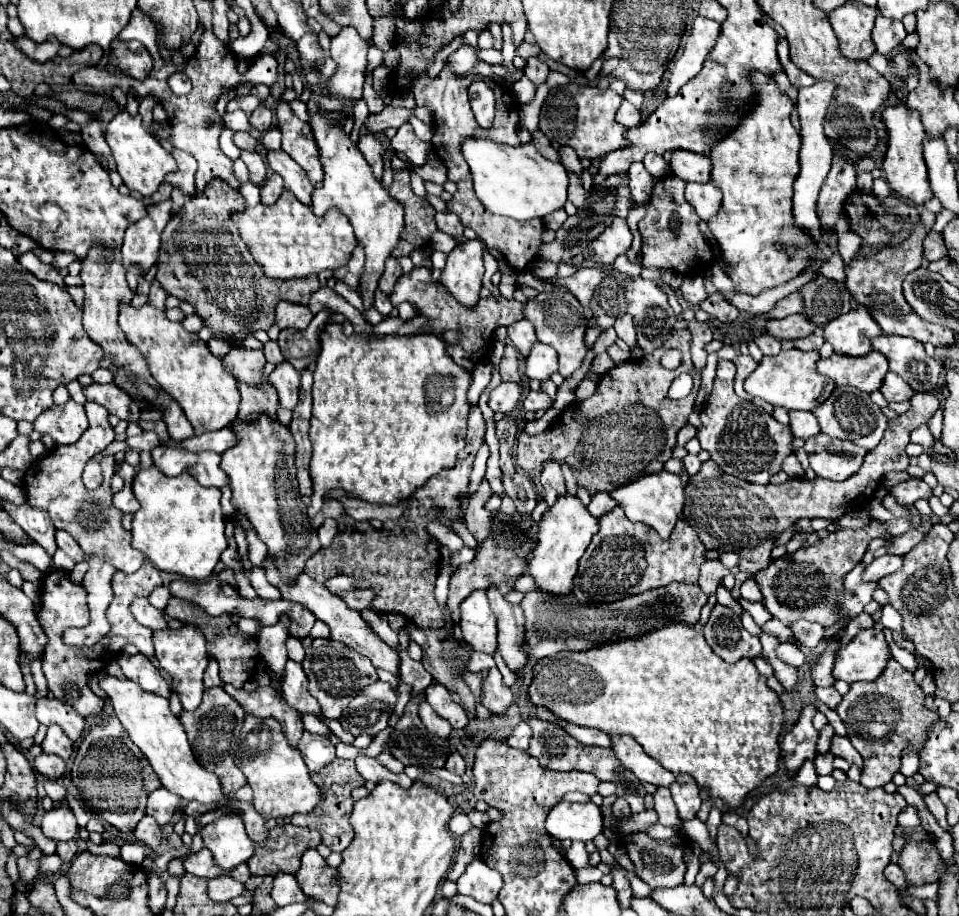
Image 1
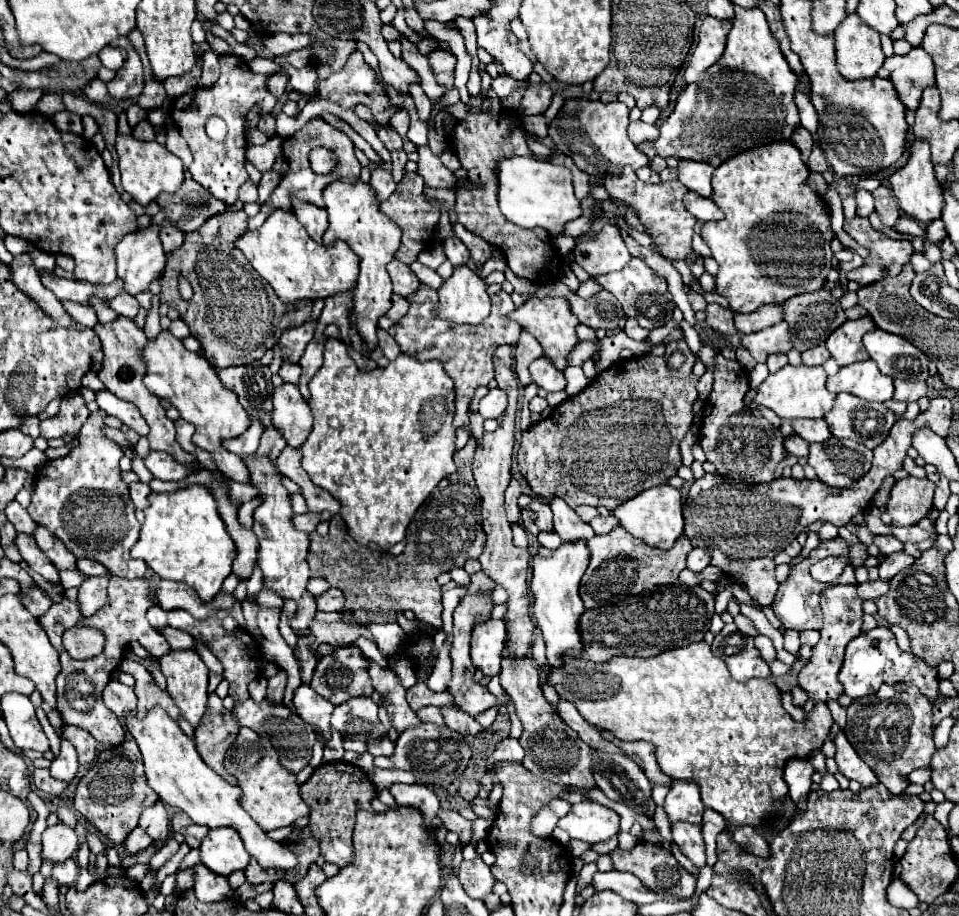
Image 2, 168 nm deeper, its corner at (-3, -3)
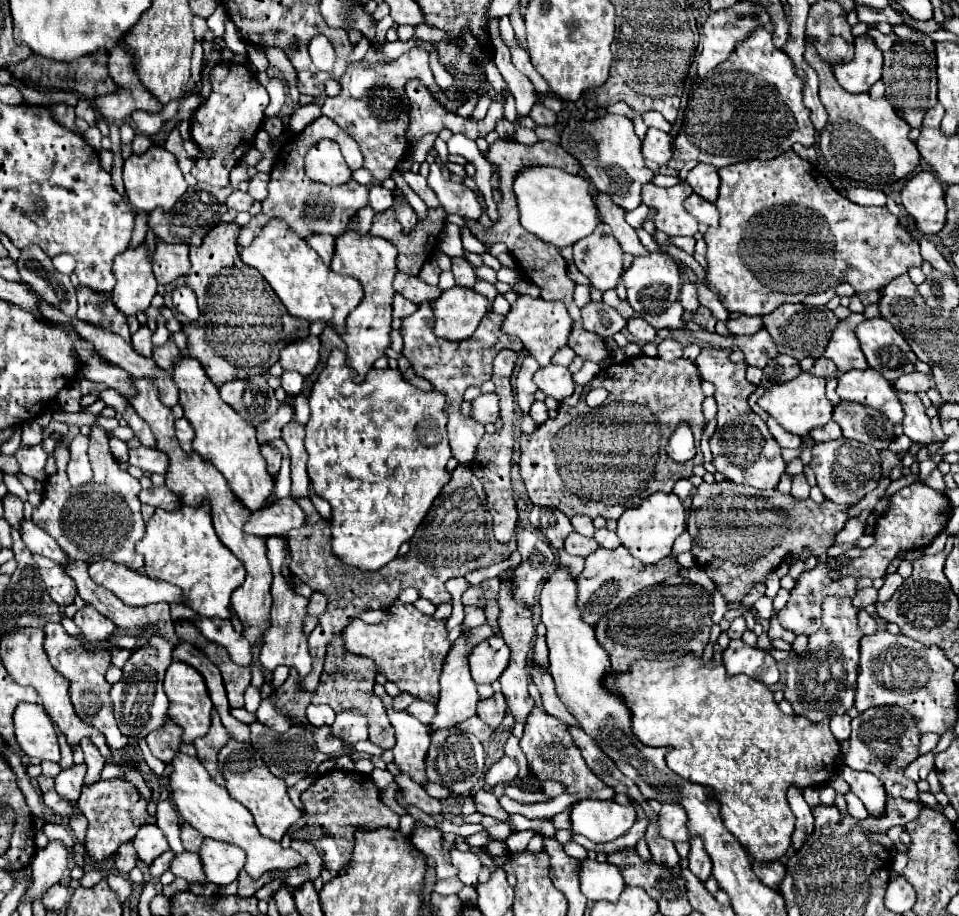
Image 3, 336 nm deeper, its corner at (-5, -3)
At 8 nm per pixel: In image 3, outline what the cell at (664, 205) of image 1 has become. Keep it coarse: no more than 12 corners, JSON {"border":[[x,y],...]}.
{"border":[[643,186],[643,204],[657,208],[655,226],[669,236],[695,236],[683,208],[691,186]]}

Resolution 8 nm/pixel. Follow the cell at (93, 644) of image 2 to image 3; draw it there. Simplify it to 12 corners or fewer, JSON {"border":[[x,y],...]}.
{"border":[[85,606],[73,616],[79,636],[107,642],[115,624]]}

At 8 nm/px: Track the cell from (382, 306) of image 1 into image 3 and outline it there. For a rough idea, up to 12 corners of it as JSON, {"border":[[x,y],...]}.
{"border":[[395,294],[393,318],[407,318],[417,310],[407,298]]}

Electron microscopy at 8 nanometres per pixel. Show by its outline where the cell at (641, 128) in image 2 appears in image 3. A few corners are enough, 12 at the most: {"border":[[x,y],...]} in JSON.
{"border":[[649,128],[643,156],[657,164],[673,158],[673,136]]}

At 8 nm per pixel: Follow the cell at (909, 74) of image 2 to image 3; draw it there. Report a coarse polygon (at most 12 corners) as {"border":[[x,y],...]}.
{"border":[[921,32],[885,54],[885,98],[911,128],[937,104],[935,42]]}

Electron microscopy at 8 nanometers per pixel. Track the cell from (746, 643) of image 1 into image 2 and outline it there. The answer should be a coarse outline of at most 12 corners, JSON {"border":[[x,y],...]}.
{"border":[[735,624],[715,636],[717,654],[735,680],[767,678],[769,666]]}

